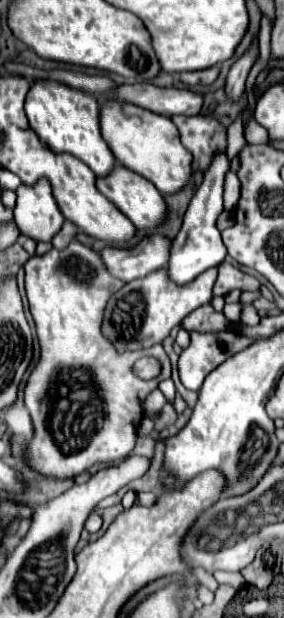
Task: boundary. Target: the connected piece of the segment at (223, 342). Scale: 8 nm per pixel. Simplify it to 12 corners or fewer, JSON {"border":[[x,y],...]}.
{"border":[[190,332],[178,374],[188,390],[262,336]]}

